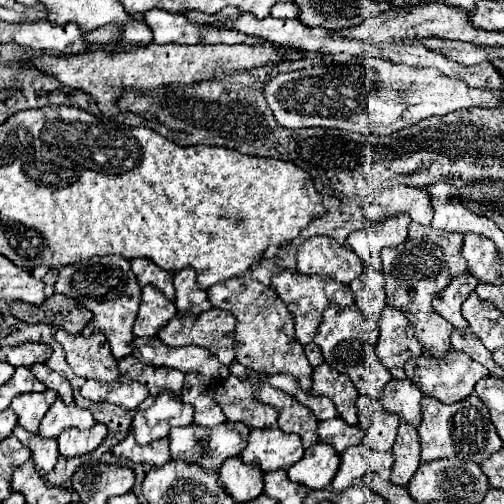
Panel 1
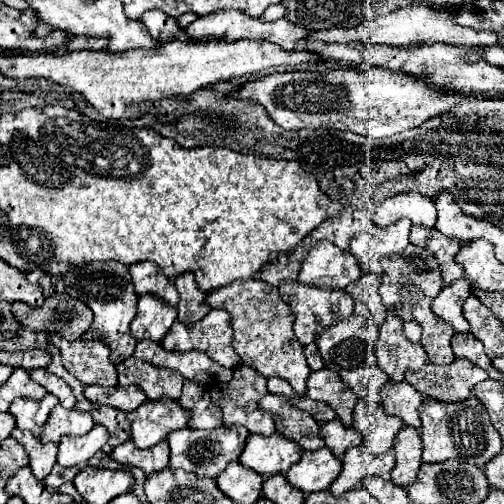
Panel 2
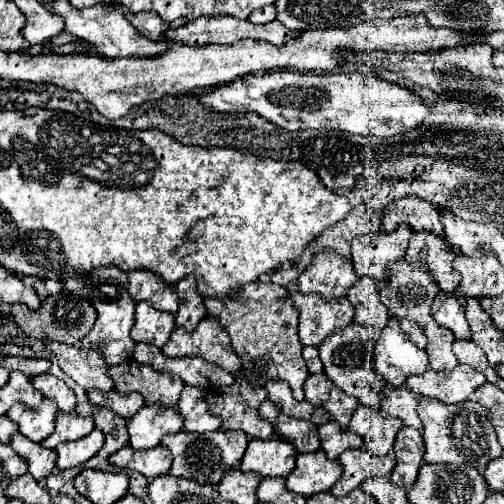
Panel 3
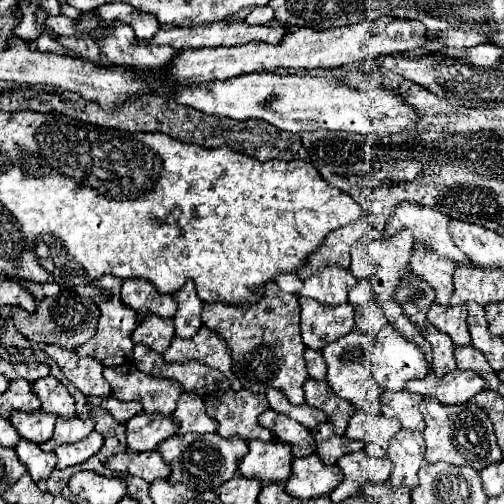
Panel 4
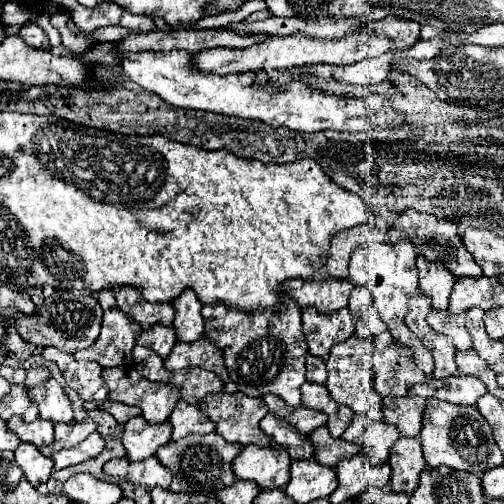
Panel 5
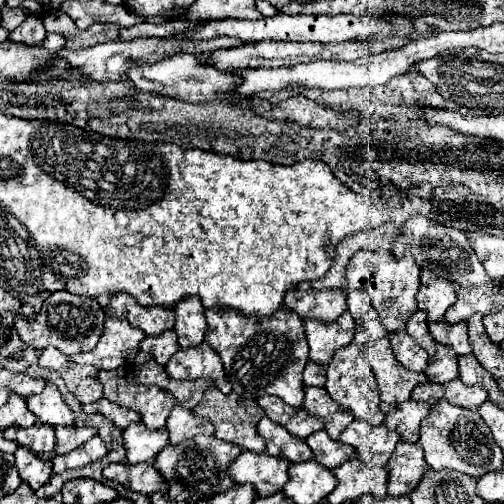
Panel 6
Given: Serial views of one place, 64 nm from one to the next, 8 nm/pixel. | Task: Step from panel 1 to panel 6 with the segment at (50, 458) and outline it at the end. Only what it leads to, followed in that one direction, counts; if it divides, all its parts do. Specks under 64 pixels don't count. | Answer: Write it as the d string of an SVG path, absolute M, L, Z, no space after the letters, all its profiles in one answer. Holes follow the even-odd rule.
M18 446L14 456L16 456L16 468L20 472L20 478L24 482L28 482L32 490L38 490L40 486L44 486L50 480L50 474L52 474L50 460L44 460L44 458L32 454L32 450L24 448L24 446Z

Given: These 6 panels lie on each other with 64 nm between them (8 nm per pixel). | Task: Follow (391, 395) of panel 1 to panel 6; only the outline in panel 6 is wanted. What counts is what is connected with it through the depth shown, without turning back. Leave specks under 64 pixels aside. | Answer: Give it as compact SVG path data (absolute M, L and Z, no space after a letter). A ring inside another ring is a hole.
M406 400L404 404L386 404L382 402L384 412L384 424L388 430L394 430L400 434L402 440L418 442L418 430L424 416L428 416L430 406L426 402Z

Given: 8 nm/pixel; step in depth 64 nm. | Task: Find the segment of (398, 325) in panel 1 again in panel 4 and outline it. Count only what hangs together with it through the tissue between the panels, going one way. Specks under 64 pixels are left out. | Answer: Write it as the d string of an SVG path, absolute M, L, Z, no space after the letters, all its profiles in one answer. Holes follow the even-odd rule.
M386 324L378 332L372 348L370 368L382 390L394 392L404 390L408 380L428 374L428 362L424 360L420 348L414 342L404 340L404 336L400 336L392 324Z

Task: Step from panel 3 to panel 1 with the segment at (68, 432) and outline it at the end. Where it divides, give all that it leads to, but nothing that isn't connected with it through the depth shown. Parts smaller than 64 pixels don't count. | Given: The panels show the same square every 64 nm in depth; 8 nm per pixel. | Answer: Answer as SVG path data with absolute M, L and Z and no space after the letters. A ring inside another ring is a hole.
M60 398L50 406L50 410L46 412L42 424L40 424L40 436L46 438L58 438L58 434L64 428L76 426L76 428L92 428L96 424L96 420L92 418L92 412L86 408L78 408L74 404L64 404Z

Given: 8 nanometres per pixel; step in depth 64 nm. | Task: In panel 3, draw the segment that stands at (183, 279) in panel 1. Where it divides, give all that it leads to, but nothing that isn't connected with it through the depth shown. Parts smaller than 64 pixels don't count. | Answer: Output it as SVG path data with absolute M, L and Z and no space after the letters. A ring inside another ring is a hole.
M186 276L184 280L180 280L180 284L176 284L174 290L180 298L180 308L176 312L176 324L192 332L198 326L198 322L206 316L204 298L198 294L196 280L192 276Z

